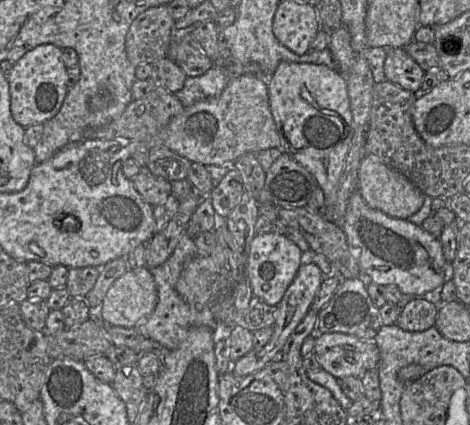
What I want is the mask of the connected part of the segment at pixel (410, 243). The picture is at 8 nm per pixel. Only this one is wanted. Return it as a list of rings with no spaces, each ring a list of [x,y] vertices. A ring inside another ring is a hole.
[[[356,190],[349,199],[343,231],[351,246],[353,256],[359,262],[361,273],[367,274],[370,282],[384,286],[395,284],[405,295],[424,295],[441,287],[449,276],[450,265],[445,260],[440,238],[436,238],[408,219],[394,218],[378,209],[371,208],[359,190]]]

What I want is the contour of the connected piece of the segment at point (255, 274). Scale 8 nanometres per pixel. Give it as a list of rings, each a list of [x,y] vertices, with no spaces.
[[[272,231],[256,233],[251,242],[247,261],[247,276],[253,294],[269,305],[278,305],[302,265],[302,253],[301,249],[285,235]]]

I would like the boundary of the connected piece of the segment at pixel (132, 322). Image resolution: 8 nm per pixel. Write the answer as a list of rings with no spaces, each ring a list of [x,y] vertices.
[[[142,267],[129,270],[119,277],[108,289],[100,306],[100,317],[106,324],[134,327],[141,319],[152,314],[157,304],[157,289],[150,269]]]

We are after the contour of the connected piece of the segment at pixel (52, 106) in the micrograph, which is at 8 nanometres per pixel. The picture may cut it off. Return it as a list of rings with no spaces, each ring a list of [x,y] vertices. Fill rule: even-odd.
[[[41,44],[29,50],[14,63],[7,79],[10,110],[15,122],[25,129],[35,124],[43,124],[59,112],[69,90],[63,50],[54,44]]]

